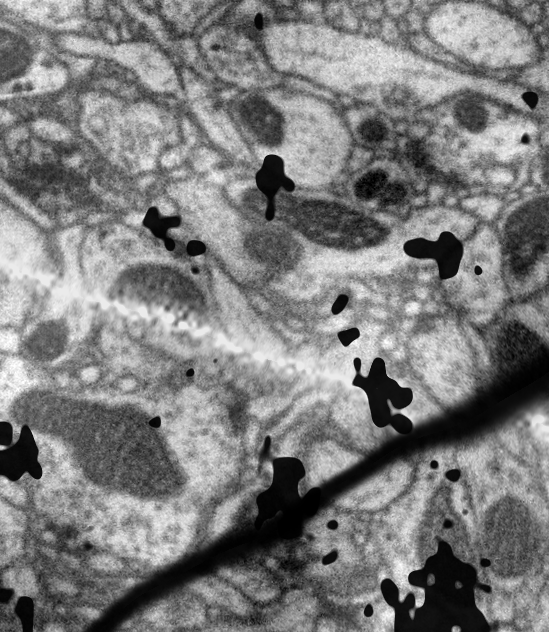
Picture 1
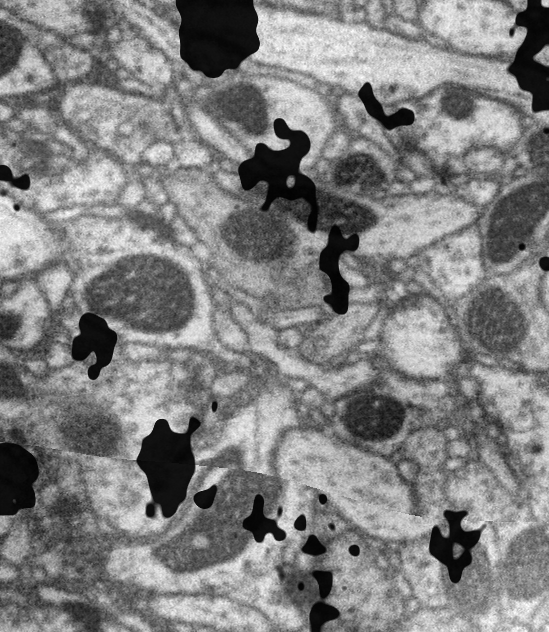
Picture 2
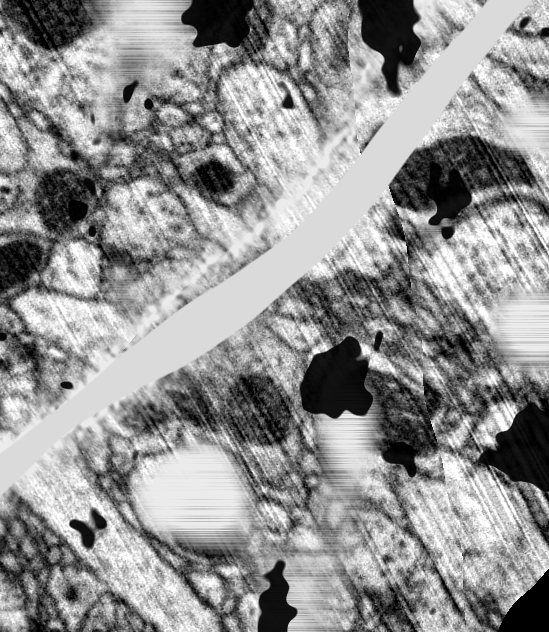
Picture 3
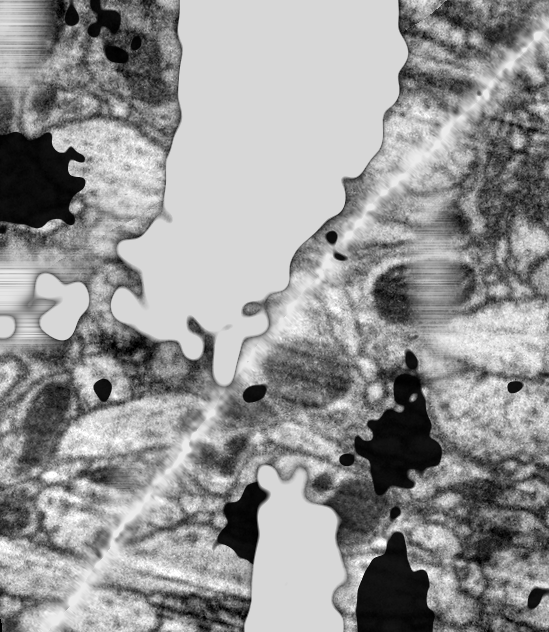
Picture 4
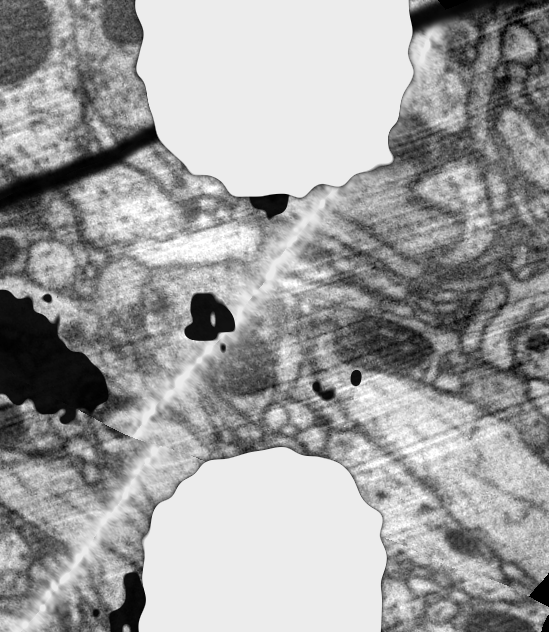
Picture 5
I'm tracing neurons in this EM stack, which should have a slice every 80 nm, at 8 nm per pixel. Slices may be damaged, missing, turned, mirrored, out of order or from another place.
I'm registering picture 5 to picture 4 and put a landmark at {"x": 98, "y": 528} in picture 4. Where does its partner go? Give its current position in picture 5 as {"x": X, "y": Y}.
{"x": 4, "y": 405}

